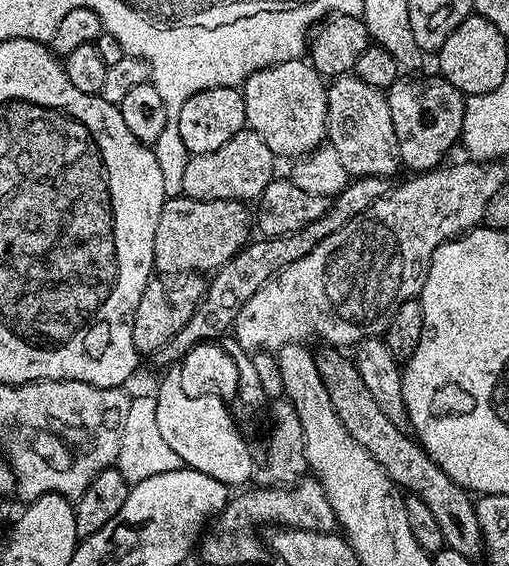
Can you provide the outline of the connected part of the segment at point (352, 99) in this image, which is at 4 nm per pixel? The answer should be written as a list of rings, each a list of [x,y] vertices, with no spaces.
[[[350,73],[338,75],[327,87],[327,132],[328,146],[339,153],[343,160],[343,169],[349,171],[353,177],[379,177],[389,179],[396,171],[402,170],[399,157],[399,141],[395,141],[395,125],[391,125],[391,109],[387,109],[385,91],[380,87],[367,85],[367,81],[357,78]]]

